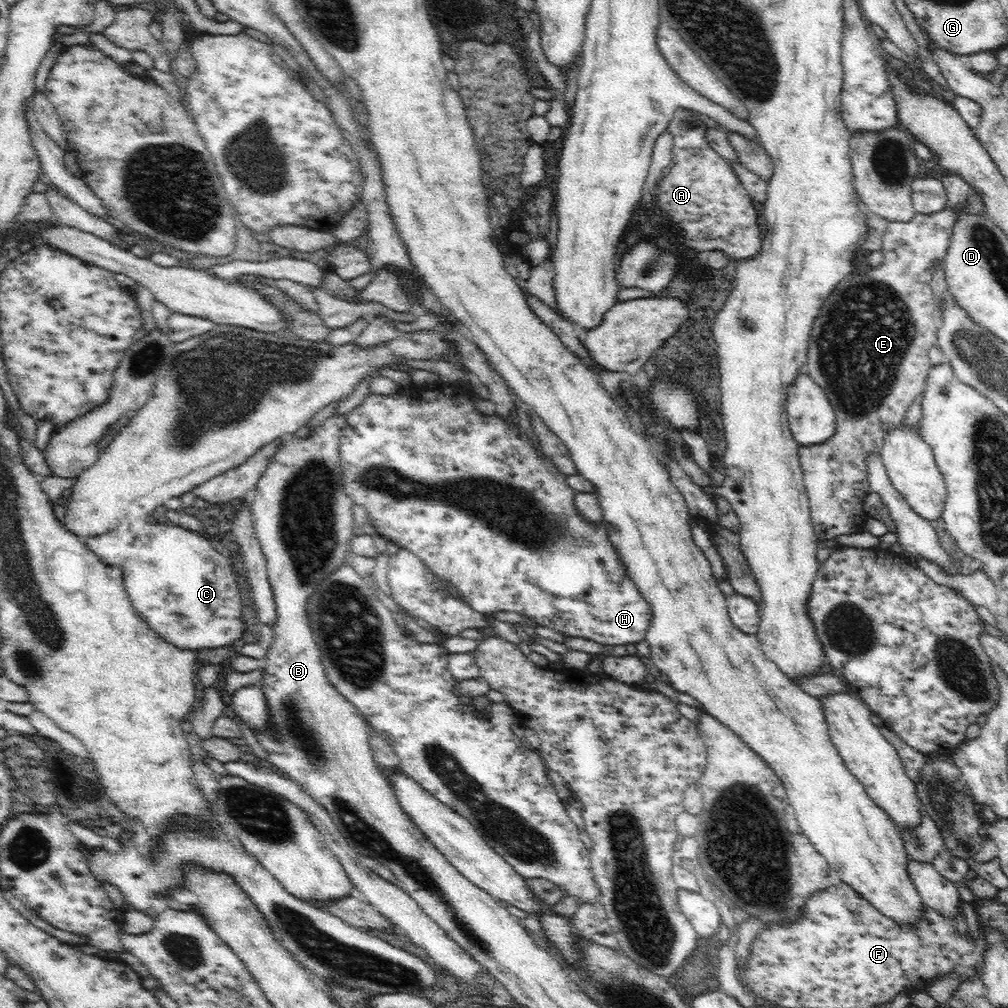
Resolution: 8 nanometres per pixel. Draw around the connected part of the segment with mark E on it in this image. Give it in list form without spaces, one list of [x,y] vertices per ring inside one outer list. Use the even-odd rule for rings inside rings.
[[[943,211],[940,213],[918,213],[913,214],[912,220],[908,221],[896,221],[888,222],[886,234],[882,237],[882,254],[884,259],[881,265],[868,270],[868,272],[859,275],[848,276],[847,279],[838,283],[838,286],[831,291],[830,296],[824,299],[822,308],[810,332],[808,340],[808,348],[805,360],[805,367],[808,376],[812,377],[812,380],[819,384],[823,391],[826,393],[828,399],[834,407],[836,413],[836,434],[832,438],[822,442],[822,444],[812,444],[808,446],[801,445],[798,448],[797,462],[800,463],[801,474],[804,475],[804,486],[806,498],[808,498],[808,510],[810,510],[810,517],[812,517],[812,530],[818,535],[819,541],[826,541],[836,539],[840,534],[854,534],[862,530],[865,523],[866,514],[864,510],[861,510],[860,502],[862,502],[862,496],[868,494],[871,490],[870,483],[868,482],[868,467],[864,466],[864,456],[866,453],[876,452],[880,453],[882,450],[882,444],[884,444],[884,427],[882,426],[898,426],[902,424],[902,418],[904,418],[906,410],[910,406],[910,402],[914,398],[920,398],[923,394],[924,386],[928,378],[928,370],[932,368],[932,363],[928,357],[928,352],[932,346],[937,346],[936,340],[938,340],[938,328],[940,326],[939,311],[936,307],[936,302],[933,296],[930,282],[932,282],[932,274],[936,272],[936,264],[942,263],[944,260],[945,249],[948,248],[949,238],[949,226],[950,222],[956,220],[957,212]],[[894,417],[899,417],[900,422],[896,422]]]

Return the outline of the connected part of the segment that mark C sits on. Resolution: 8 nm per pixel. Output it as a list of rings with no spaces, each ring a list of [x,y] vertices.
[[[164,526],[162,532],[150,538],[146,550],[142,550],[136,560],[122,564],[124,592],[135,608],[136,615],[144,620],[145,626],[156,631],[167,643],[184,650],[229,646],[242,638],[242,612],[245,610],[230,563],[226,556],[212,548],[206,538],[180,526]]]

